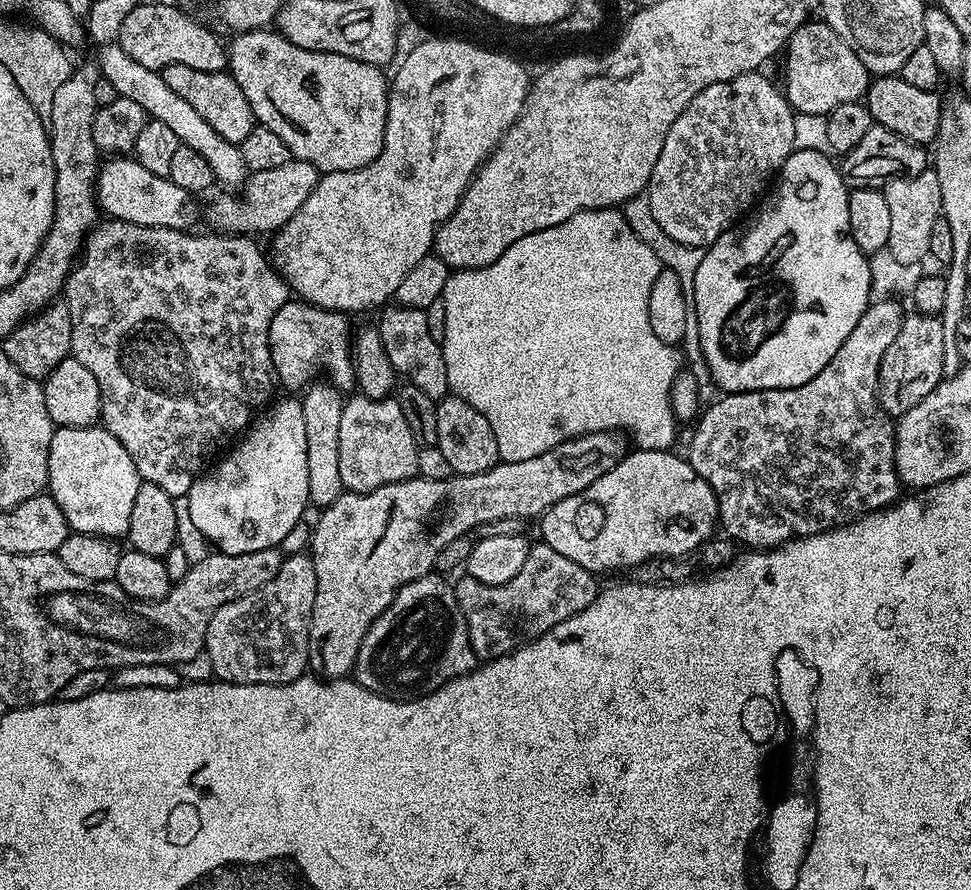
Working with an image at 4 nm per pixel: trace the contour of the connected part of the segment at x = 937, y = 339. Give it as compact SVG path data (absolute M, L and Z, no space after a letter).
M905 315L898 334L894 334L894 342L886 346L886 354L882 354L880 363L878 399L881 408L888 413L889 417L903 416L914 406L918 406L918 402L922 402L922 398L926 398L930 390L940 385L945 377L943 352L942 322L939 315Z

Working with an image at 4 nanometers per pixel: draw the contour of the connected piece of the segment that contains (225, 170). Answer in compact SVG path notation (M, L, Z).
M114 42L101 47L99 52L100 73L103 79L114 86L117 96L130 98L130 102L138 102L138 106L142 106L144 113L151 119L174 130L183 147L198 150L198 154L202 154L202 158L210 162L210 168L214 170L221 185L224 183L228 188L239 189L247 181L250 173L239 147L226 142L226 138L222 138L222 134L218 134L218 130L214 130L214 126L210 126L210 122L206 122L206 118L202 118L202 114L198 114L198 110L194 110L194 106L186 102L186 98L174 94L174 90L166 86L163 75L157 69L142 66L142 62L134 62L134 58L130 58L130 54L126 54L126 50L122 50Z

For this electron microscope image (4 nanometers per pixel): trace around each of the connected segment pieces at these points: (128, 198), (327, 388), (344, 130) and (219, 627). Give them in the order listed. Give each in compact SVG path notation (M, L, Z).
M124 154L105 159L100 165L100 175L96 177L96 203L99 211L113 220L134 222L138 226L191 229L192 219L196 216L192 200L193 197L182 190L182 186L174 186L174 182L167 176L152 174L135 158Z
M313 383L303 393L305 396L302 396L306 418L306 464L310 470L308 498L313 505L317 504L317 509L323 510L329 508L345 491L342 474L338 468L338 436L345 397L341 389L331 383L315 384Z
M253 30L233 35L231 38L233 39L232 44L230 40L230 47L228 48L228 68L230 69L230 74L238 82L242 94L246 94L246 102L250 102L259 127L274 130L274 134L281 136L282 142L286 142L286 146L290 146L290 150L295 159L310 162L315 168L320 169L321 173L326 173L358 170L362 166L374 162L374 158L378 158L378 154L384 148L390 80L387 75L384 77L383 74L380 73L383 71L381 71L377 65L358 62L354 58L346 58L342 54L306 50L302 46L296 46L294 42L290 42L278 30Z
M299 554L289 555L284 561L284 565L278 570L278 574L274 574L274 578L270 578L270 582L262 585L257 592L253 592L240 600L230 602L226 606L222 606L212 616L208 625L208 634L204 638L204 647L206 655L212 663L212 670L217 681L226 684L289 684L291 680L296 680L300 676L305 675L308 663L308 626L312 619L312 607L314 606L314 598L316 597L316 567L312 561L311 555Z

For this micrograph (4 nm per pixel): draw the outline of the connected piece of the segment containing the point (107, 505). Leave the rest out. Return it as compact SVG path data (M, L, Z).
M103 426L90 428L57 427L50 438L48 455L47 491L58 502L72 532L98 534L120 538L127 533L130 526L130 510L134 510L134 497L137 496L142 481L134 466L134 458L126 454L126 446L114 438Z

